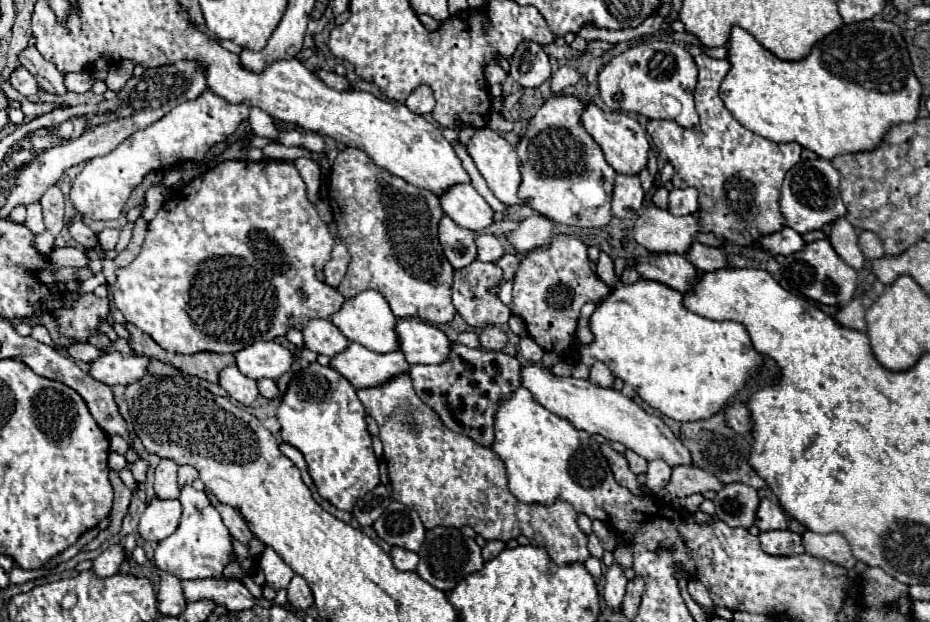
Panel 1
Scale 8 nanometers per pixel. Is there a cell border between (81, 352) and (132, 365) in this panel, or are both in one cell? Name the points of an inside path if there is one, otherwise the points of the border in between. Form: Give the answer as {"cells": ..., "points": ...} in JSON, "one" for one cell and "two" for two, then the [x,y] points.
{"cells":"two","points":[[87,364],[93,362],[95,358],[99,358],[99,356],[107,354],[108,350]]}

